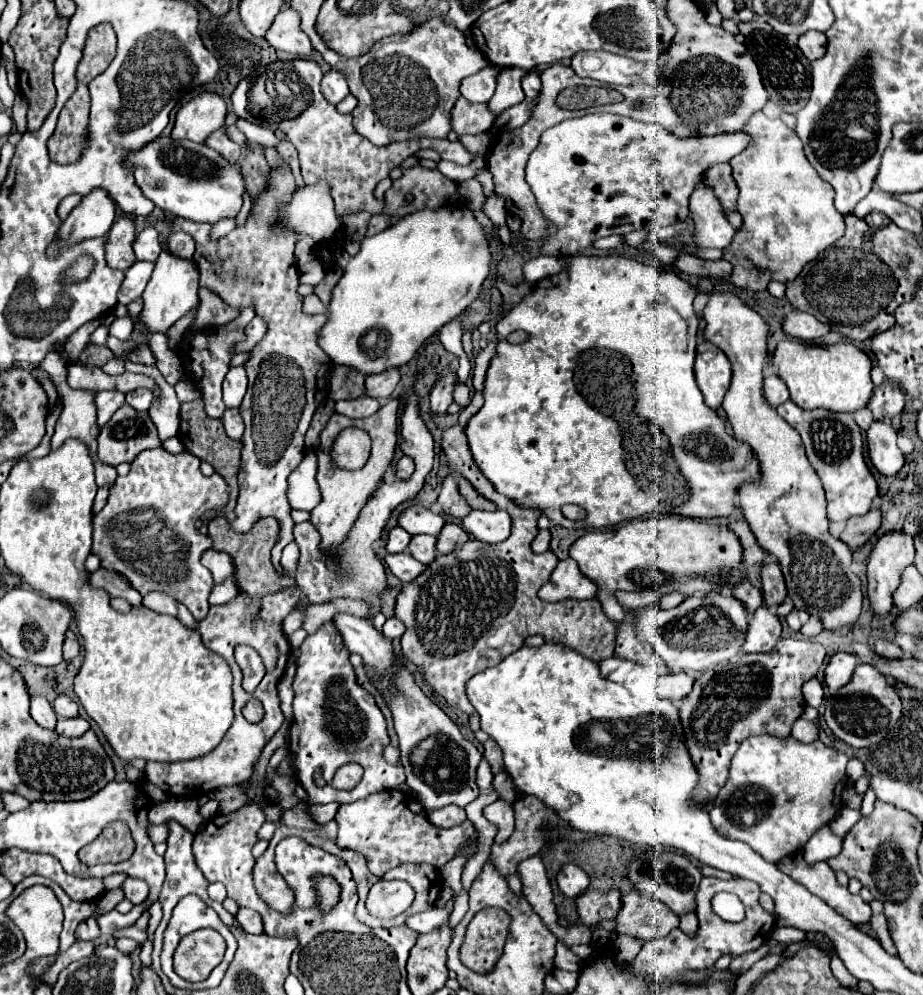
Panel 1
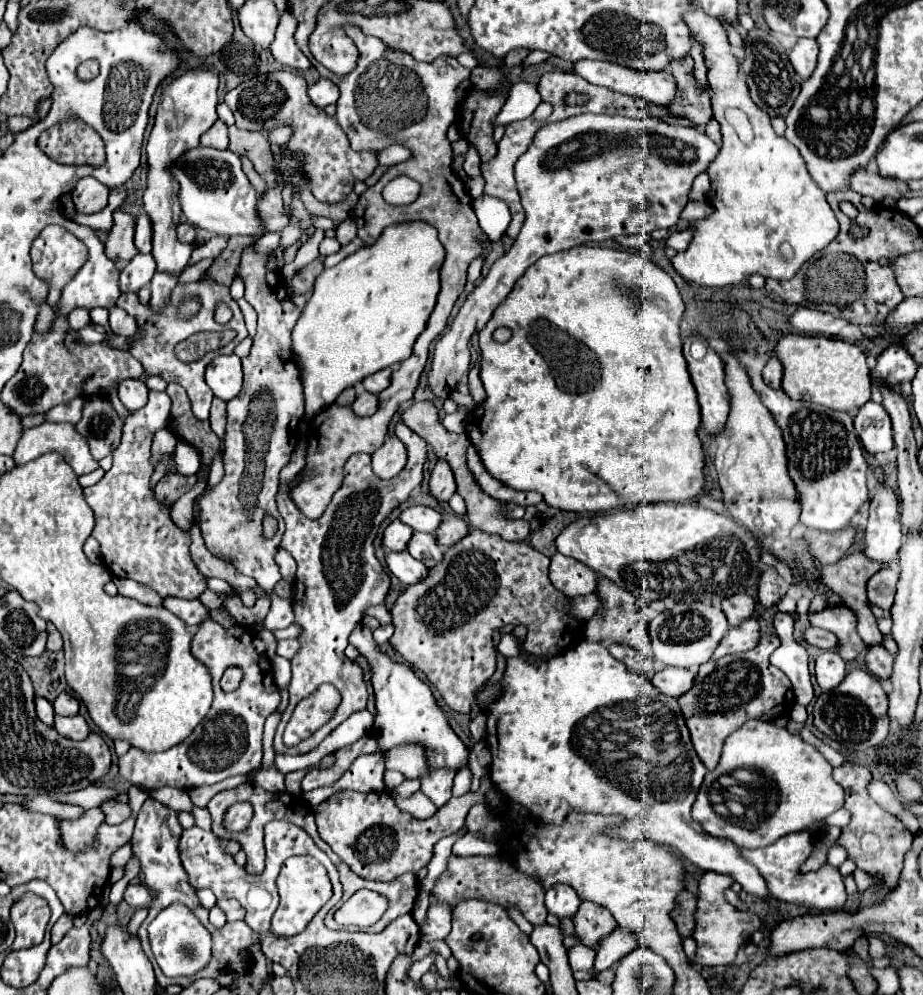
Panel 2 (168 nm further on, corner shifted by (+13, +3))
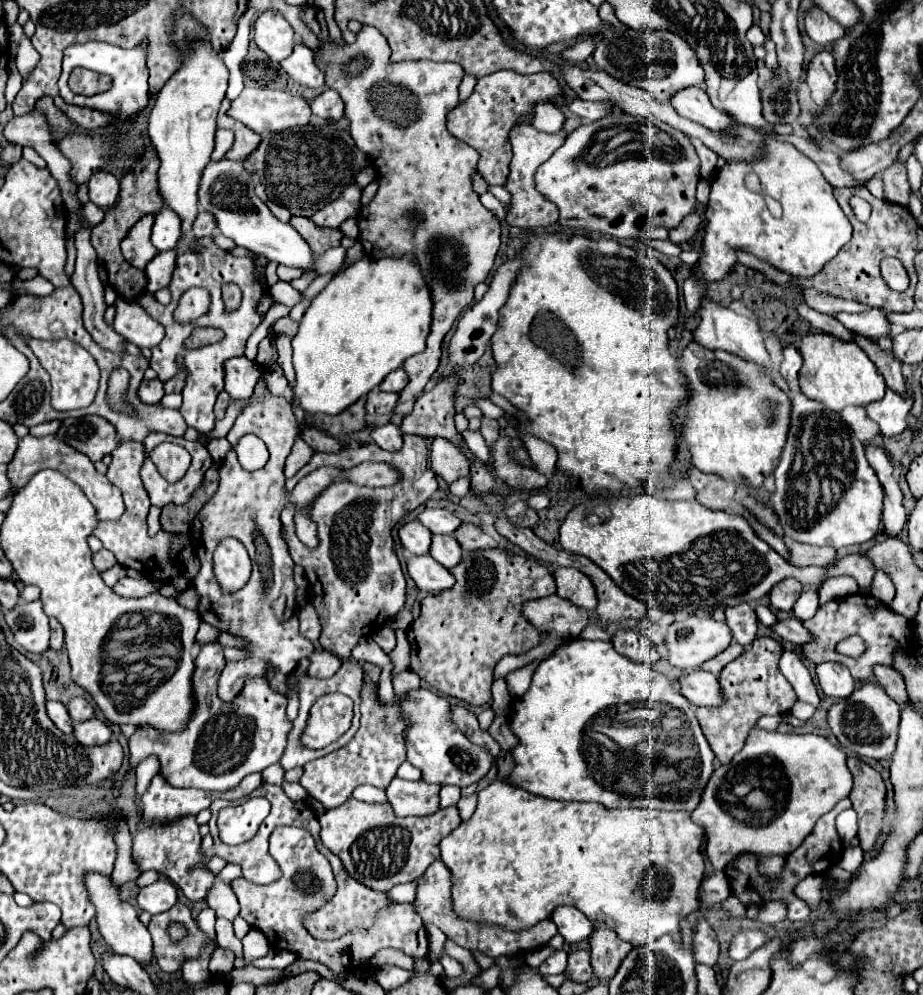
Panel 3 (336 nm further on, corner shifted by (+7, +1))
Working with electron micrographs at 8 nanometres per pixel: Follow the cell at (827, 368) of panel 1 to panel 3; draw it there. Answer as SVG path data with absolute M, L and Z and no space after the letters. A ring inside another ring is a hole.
M808 333L800 339L798 349L796 347L784 349L784 359L780 363L778 373L786 381L794 381L798 377L800 391L808 399L816 399L832 411L842 411L848 405L868 405L884 397L884 389L886 389L884 379L880 377L868 355L858 347L858 343L840 341L828 333Z

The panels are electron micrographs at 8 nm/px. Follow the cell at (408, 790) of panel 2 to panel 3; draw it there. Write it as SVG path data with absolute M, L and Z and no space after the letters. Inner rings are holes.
M410 689L400 699L400 719L406 721L406 761L422 771L426 783L468 787L480 781L492 767L494 759L482 747L472 745L452 721L452 705L430 689Z

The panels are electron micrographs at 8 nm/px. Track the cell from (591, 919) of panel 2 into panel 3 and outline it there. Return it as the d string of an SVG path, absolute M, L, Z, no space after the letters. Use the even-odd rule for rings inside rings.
M596 925L590 935L590 949L592 967L598 979L610 979L616 973L616 967L620 967L620 959L628 955L632 945L622 941L610 927Z

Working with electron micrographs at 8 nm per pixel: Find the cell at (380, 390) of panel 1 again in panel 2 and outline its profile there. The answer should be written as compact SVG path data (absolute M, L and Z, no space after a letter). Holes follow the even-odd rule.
M388 367L388 369L382 369L382 371L374 373L374 375L368 375L368 377L362 381L362 385L364 385L364 389L370 391L370 393L380 393L380 391L384 391L384 389L390 385L390 375L392 375L392 369L390 369L390 367Z

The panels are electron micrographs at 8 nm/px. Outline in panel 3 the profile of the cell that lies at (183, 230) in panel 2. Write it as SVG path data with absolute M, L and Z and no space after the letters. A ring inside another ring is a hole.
M198 213L196 221L194 221L194 235L196 235L196 239L212 237L214 233L216 233L216 221L212 219L212 215Z

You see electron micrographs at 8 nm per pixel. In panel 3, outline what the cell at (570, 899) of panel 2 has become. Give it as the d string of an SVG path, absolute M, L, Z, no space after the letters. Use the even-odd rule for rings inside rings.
M570 905L556 907L552 913L552 921L558 925L560 935L570 943L588 939L590 933L594 931L594 925L586 919L586 915Z

